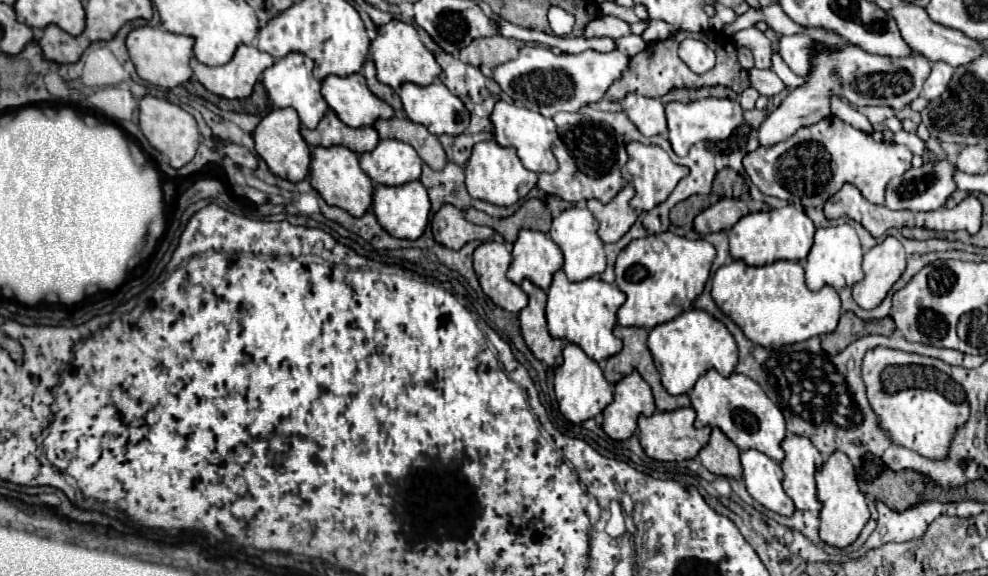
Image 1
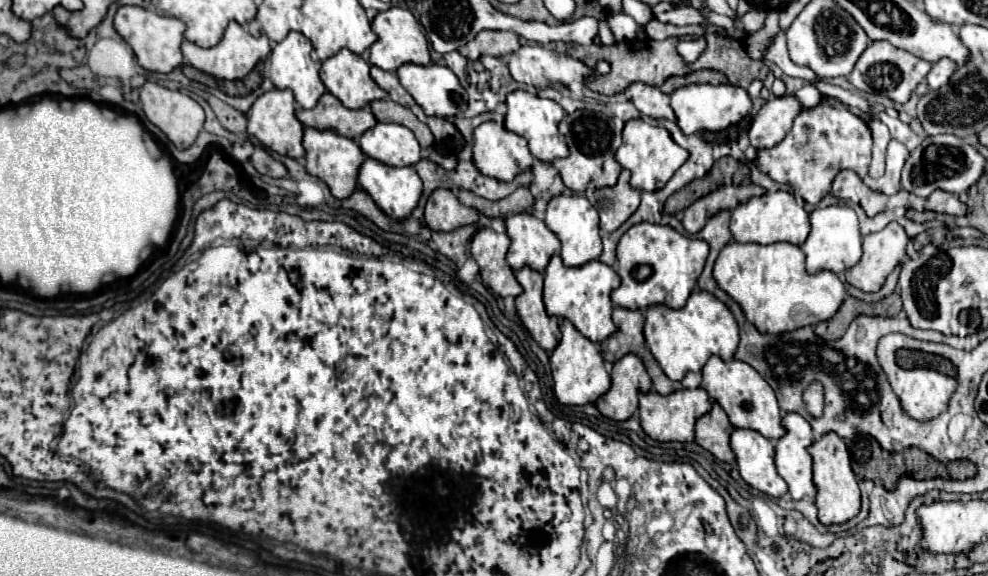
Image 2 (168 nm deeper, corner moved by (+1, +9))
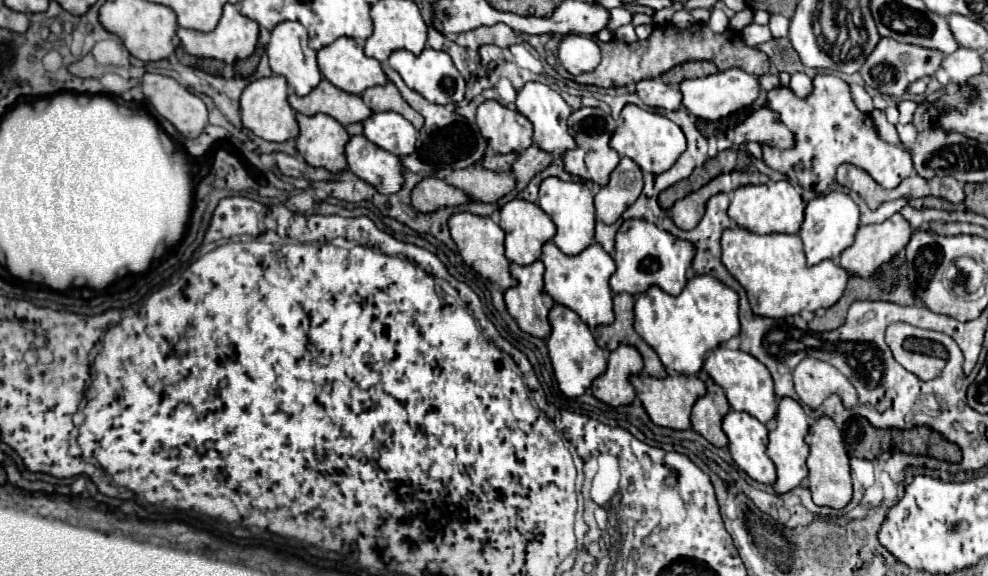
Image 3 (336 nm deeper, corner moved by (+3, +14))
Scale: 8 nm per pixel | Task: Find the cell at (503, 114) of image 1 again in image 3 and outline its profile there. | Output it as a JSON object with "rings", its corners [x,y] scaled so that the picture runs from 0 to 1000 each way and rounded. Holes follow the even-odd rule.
{"rings":[[[533,142],[525,160],[521,174],[521,191],[529,198],[539,215],[539,250],[556,267],[570,267],[574,260],[582,257],[582,243],[574,229],[574,205],[580,194],[576,181],[554,146],[548,142]]]}

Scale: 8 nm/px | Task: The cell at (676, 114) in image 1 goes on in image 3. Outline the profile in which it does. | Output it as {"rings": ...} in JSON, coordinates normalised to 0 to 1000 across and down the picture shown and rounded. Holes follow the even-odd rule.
{"rings":[[[738,118],[722,132],[691,139],[687,146],[687,156],[691,163],[691,184],[697,191],[699,201],[712,205],[712,208],[728,208],[754,184],[760,184],[768,163],[768,142],[766,142],[766,132],[762,128],[756,128],[748,118]]]}

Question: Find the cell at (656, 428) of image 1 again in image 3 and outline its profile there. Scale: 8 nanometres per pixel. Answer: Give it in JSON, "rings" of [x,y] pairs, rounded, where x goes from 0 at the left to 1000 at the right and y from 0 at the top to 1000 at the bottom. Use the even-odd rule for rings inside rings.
{"rings":[[[649,649],[649,653],[641,653],[639,663],[643,670],[645,691],[651,698],[651,708],[661,729],[661,736],[681,747],[695,747],[699,740],[697,736],[699,708],[710,688],[714,688],[714,670],[705,653],[685,653],[685,656],[675,653],[673,660],[665,660],[661,653]]]}

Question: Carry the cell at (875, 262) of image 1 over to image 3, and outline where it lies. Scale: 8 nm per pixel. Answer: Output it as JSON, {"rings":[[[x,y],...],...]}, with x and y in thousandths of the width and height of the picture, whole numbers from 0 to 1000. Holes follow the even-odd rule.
{"rings":[[[904,372],[902,378],[898,378],[898,382],[892,385],[892,389],[869,392],[863,427],[859,427],[859,431],[851,441],[851,465],[855,465],[857,472],[861,472],[861,479],[880,483],[880,479],[886,476],[894,458],[898,458],[910,434],[914,434],[914,431],[918,427],[920,413],[922,413],[920,385],[918,385],[912,372]]]}

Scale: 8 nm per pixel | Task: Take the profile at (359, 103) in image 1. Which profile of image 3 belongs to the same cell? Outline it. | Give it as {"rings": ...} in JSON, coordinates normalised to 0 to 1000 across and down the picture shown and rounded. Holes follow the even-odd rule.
{"rings":[[[345,66],[321,90],[325,132],[353,163],[367,163],[376,149],[390,149],[392,132],[386,111],[367,94],[359,69]]]}

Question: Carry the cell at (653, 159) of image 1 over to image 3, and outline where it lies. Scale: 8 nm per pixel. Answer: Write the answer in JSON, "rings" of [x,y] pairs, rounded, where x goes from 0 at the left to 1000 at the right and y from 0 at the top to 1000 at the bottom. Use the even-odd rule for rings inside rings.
{"rings":[[[635,181],[629,191],[627,219],[618,236],[616,250],[627,271],[639,274],[651,299],[659,299],[659,302],[669,302],[677,295],[685,281],[689,264],[693,264],[693,236],[685,215],[681,215],[669,198],[655,194],[643,181]]]}

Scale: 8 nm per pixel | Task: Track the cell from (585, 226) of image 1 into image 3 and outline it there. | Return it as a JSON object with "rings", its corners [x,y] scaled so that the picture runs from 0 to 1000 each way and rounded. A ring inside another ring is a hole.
{"rings":[[[552,309],[546,326],[546,358],[564,392],[564,406],[560,420],[570,441],[574,444],[588,441],[592,431],[596,431],[602,420],[600,333],[590,316],[570,316],[566,309]]]}

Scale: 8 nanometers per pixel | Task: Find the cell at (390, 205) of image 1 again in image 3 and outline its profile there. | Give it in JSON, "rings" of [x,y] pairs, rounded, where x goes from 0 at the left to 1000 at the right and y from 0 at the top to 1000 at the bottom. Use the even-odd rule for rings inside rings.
{"rings":[[[357,236],[349,253],[353,295],[376,319],[384,337],[400,337],[408,326],[408,285],[406,274],[382,257],[369,236]]]}

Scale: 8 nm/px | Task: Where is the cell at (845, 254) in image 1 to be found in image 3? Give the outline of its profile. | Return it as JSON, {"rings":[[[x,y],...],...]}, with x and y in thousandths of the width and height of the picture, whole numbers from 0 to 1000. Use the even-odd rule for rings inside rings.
{"rings":[[[841,333],[835,340],[823,344],[815,361],[815,385],[811,389],[809,410],[815,427],[817,458],[825,462],[833,451],[847,451],[855,431],[865,420],[865,406],[869,396],[869,361],[855,333]]]}

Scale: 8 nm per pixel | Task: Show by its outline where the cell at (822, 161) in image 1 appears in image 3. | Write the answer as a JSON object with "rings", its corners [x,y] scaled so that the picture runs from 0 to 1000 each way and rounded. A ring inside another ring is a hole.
{"rings":[[[827,128],[823,160],[817,170],[807,170],[799,153],[782,153],[776,163],[776,184],[788,194],[790,212],[805,236],[805,253],[788,260],[772,250],[772,281],[795,302],[801,319],[831,337],[845,313],[845,295],[853,281],[876,295],[894,326],[910,323],[924,299],[922,267],[916,257],[890,243],[882,201],[865,184],[859,146],[845,128]]]}

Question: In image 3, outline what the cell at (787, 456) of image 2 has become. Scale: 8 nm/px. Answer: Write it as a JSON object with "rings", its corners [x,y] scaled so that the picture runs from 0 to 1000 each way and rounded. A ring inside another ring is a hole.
{"rings":[[[793,691],[788,698],[788,712],[784,722],[784,747],[778,750],[778,771],[776,771],[776,792],[782,799],[784,813],[786,813],[786,837],[782,840],[786,858],[795,858],[807,844],[813,840],[813,833],[817,830],[817,809],[815,799],[819,792],[819,774],[815,771],[815,753],[819,750],[819,736],[817,736],[817,722],[811,708],[811,701],[807,694],[801,691]]]}

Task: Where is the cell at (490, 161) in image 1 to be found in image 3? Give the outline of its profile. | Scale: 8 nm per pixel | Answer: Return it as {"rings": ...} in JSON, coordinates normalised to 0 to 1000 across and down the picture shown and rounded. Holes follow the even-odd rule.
{"rings":[[[499,174],[489,177],[483,188],[483,219],[493,243],[493,257],[501,267],[527,267],[539,250],[539,222],[535,208]]]}

